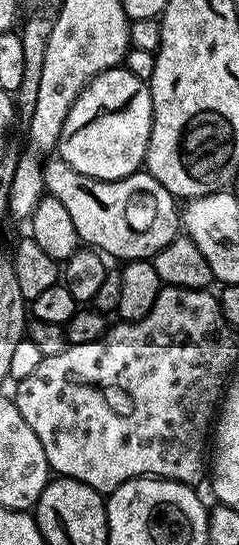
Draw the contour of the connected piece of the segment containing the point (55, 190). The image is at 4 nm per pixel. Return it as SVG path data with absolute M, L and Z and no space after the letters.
M49 158L44 161L42 171L47 195L58 198L58 202L66 206L81 241L99 250L105 257L117 256L120 262L151 260L163 248L170 246L176 236L181 235L182 212L178 207L177 197L172 196L170 190L166 190L166 186L162 186L162 182L158 182L158 178L154 178L146 170L135 172L121 180L99 180L86 174L78 174L78 170L71 168L65 160Z

